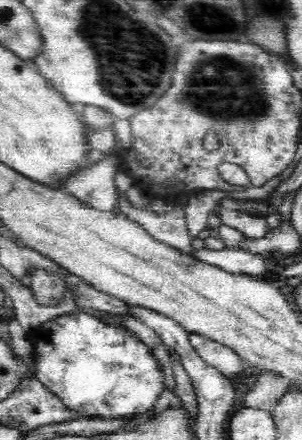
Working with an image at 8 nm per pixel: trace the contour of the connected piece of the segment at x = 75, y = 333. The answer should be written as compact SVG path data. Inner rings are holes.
M87 313L59 315L30 327L28 338L33 346L34 375L75 412L89 416L131 416L152 408L162 391L162 375L157 360L134 333L123 327L106 325Z

